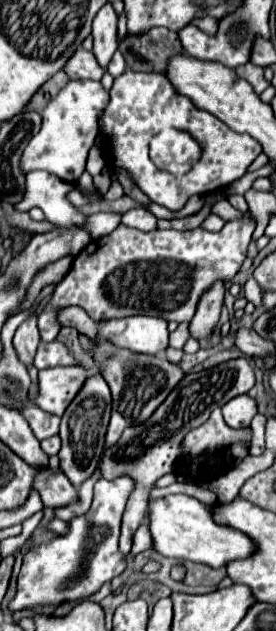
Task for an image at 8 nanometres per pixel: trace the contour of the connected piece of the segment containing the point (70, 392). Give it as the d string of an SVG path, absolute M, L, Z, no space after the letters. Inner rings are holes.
M47 368L39 370L39 392L35 400L31 400L37 408L41 408L47 414L61 416L69 402L77 396L87 376L99 374L99 368Z

